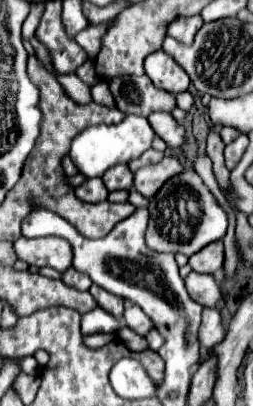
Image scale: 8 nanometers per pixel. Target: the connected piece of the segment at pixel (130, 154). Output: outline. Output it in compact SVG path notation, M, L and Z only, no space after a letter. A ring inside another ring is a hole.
M126 115L122 123L118 125L92 125L86 127L84 133L77 135L71 143L69 156L86 177L102 177L102 173L118 163L128 163L130 159L140 157L152 143L154 131L150 129L150 123L146 117L140 115Z

